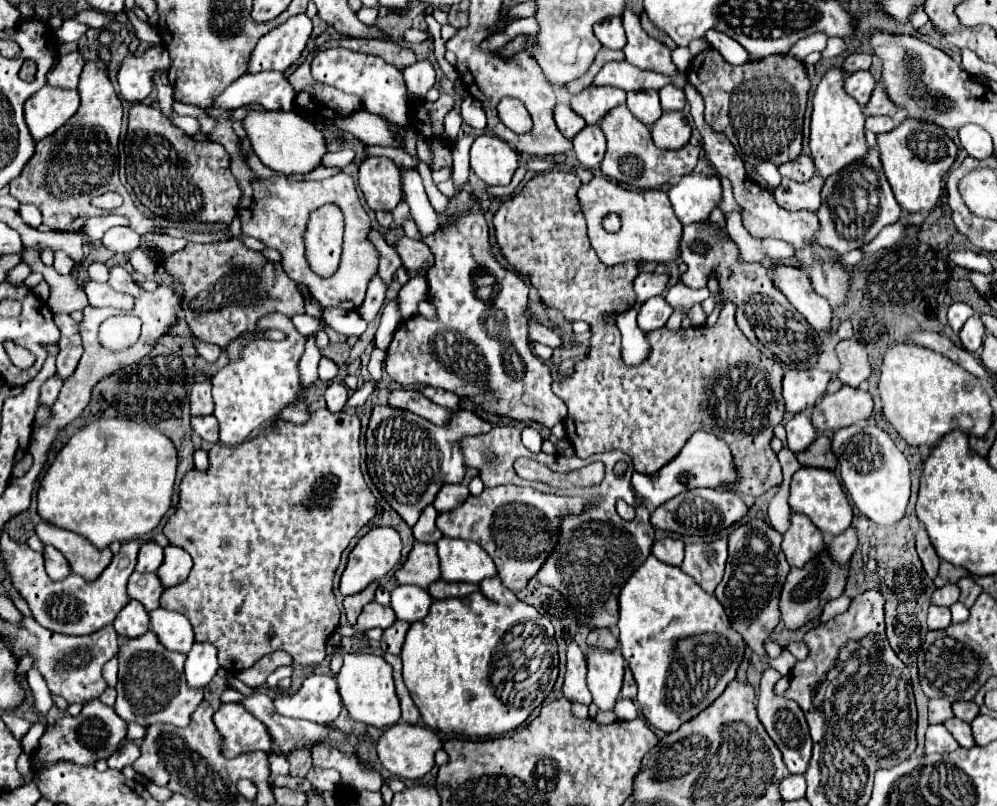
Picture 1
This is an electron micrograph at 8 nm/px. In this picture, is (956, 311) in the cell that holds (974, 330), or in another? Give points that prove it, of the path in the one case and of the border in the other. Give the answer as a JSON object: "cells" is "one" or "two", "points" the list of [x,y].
{"cells":"two","points":[[959,334],[967,319],[976,312]]}

